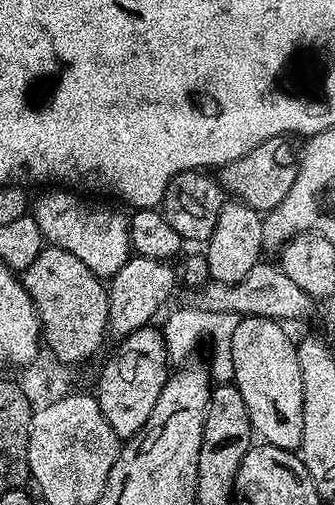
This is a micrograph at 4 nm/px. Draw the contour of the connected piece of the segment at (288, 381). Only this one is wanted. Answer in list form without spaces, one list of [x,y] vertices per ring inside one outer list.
[[[240,317],[231,337],[233,348],[233,385],[245,399],[245,408],[251,421],[251,429],[264,443],[279,449],[298,451],[303,439],[303,393],[301,392],[301,364],[297,360],[296,343],[272,318]]]

